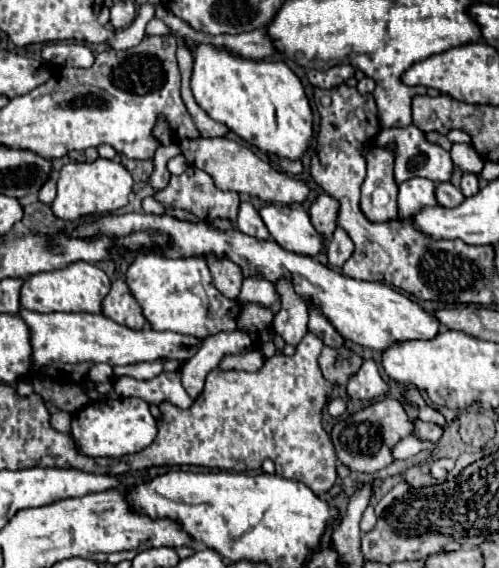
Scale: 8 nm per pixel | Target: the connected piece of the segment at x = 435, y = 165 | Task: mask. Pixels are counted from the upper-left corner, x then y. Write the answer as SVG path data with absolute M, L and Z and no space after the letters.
M406 126L406 128L384 128L378 138L376 144L378 146L386 146L388 142L396 144L396 166L394 166L394 176L396 182L402 184L408 178L414 176L432 176L434 182L448 182L452 176L452 158L444 148L438 148L438 144L432 144L426 140L424 132L418 130L416 126Z

